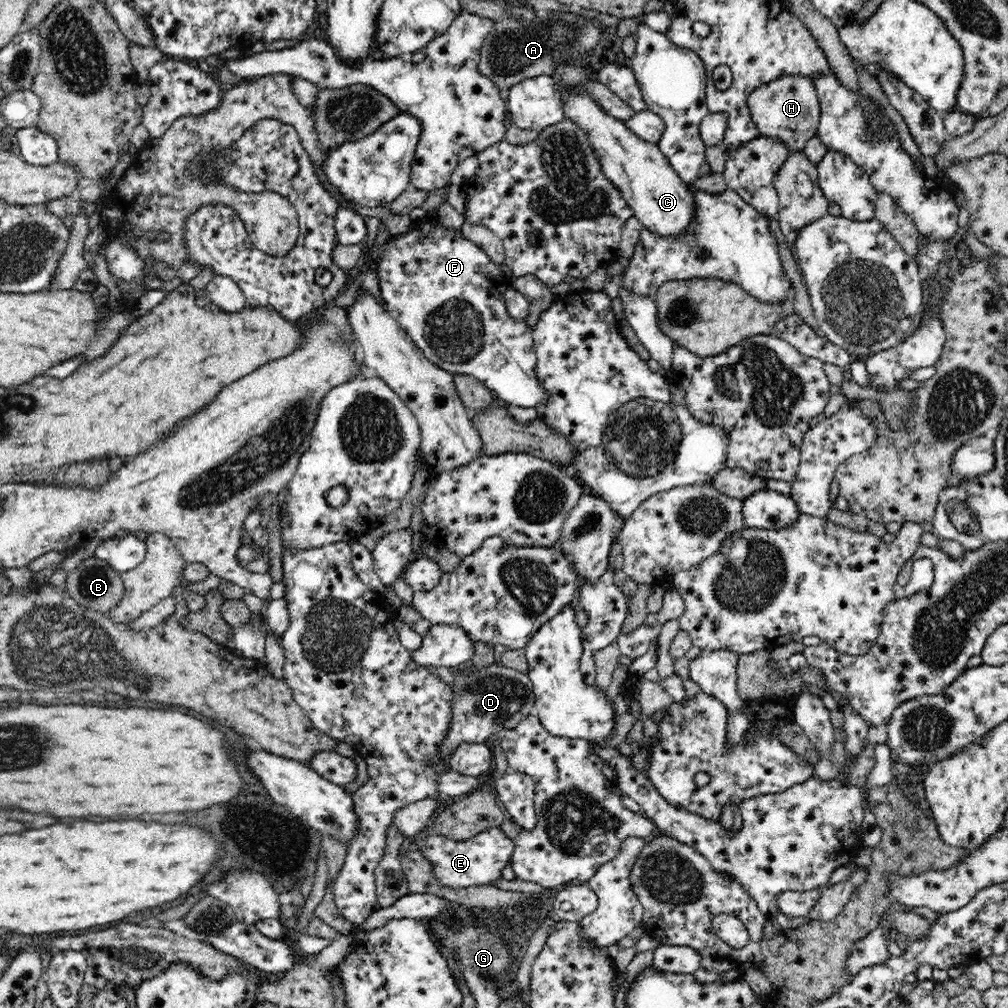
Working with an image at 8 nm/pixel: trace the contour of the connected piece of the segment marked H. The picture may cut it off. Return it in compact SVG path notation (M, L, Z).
M780 75L768 84L755 88L747 100L759 135L774 137L788 145L790 152L802 151L807 140L817 136L820 101L813 79L802 75Z

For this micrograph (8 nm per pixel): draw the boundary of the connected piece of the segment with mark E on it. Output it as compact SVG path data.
M486 828L466 841L454 841L444 836L430 836L421 843L422 855L434 866L439 884L460 890L472 886L491 885L502 878L502 870L509 866L514 853L514 841L502 829Z

